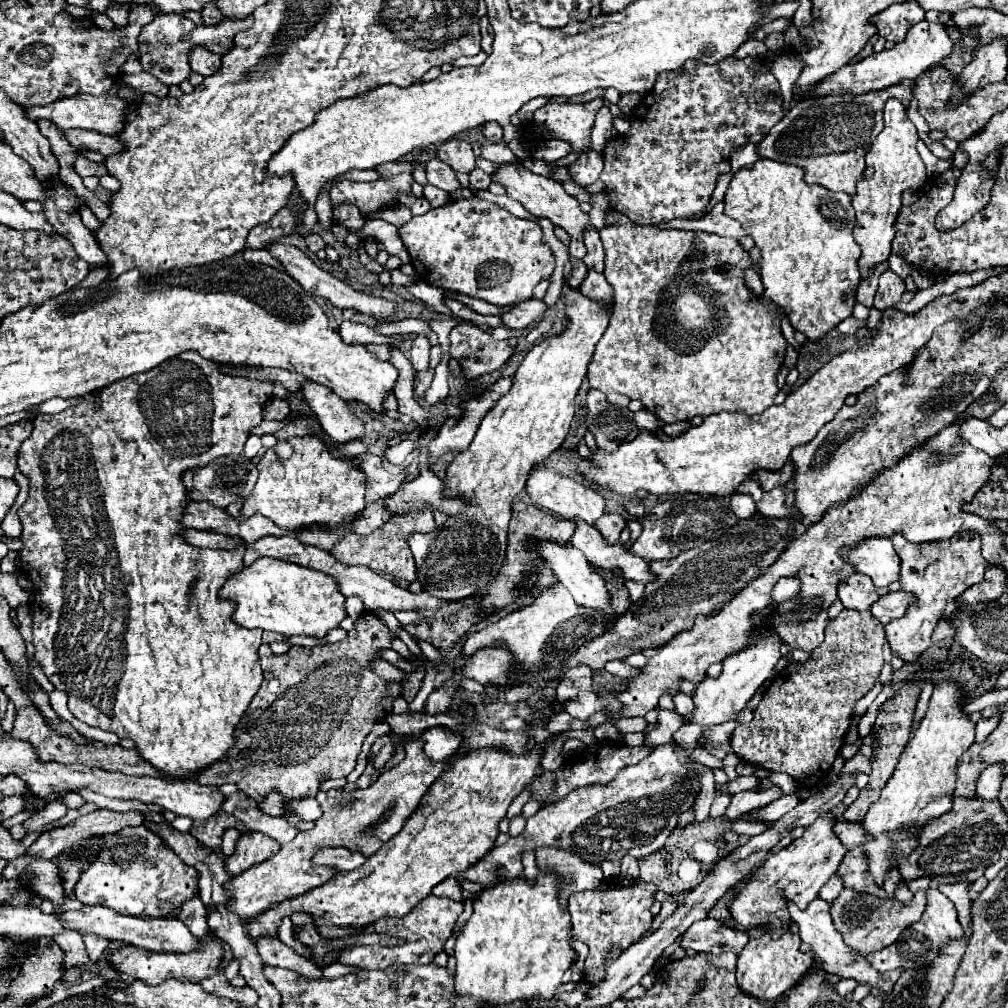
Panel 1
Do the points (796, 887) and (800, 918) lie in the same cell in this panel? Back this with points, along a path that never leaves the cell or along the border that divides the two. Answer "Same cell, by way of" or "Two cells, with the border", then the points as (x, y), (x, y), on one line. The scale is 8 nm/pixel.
Two cells, with the border (790, 921), (790, 916), (786, 907), (786, 901), (796, 902), (799, 908), (805, 909), (813, 900), (815, 900), (815, 898), (818, 897)

